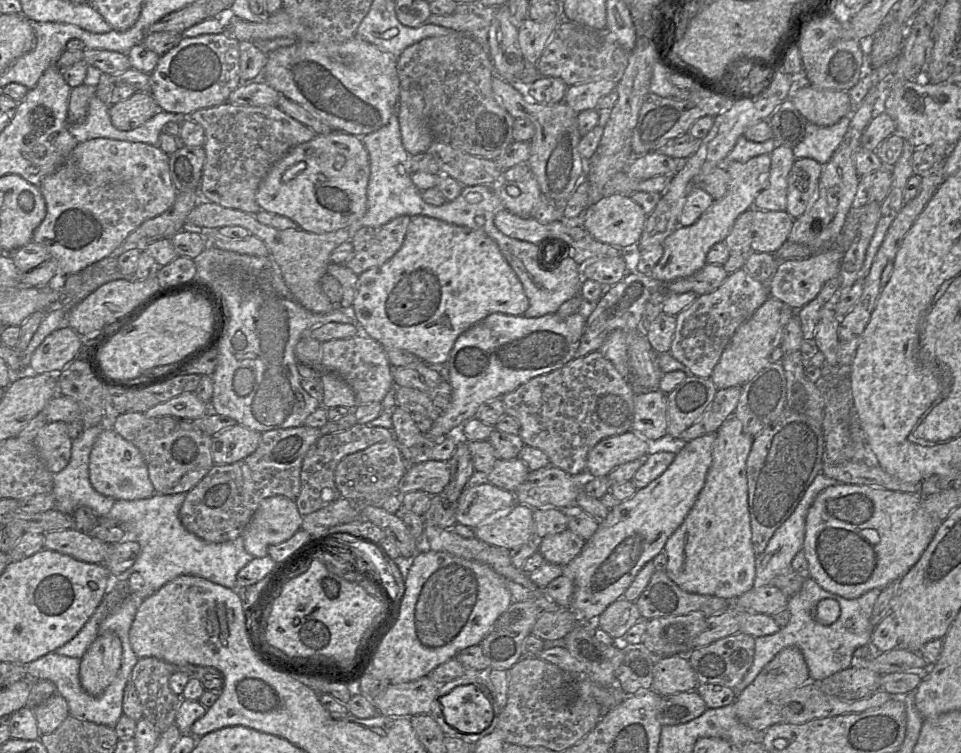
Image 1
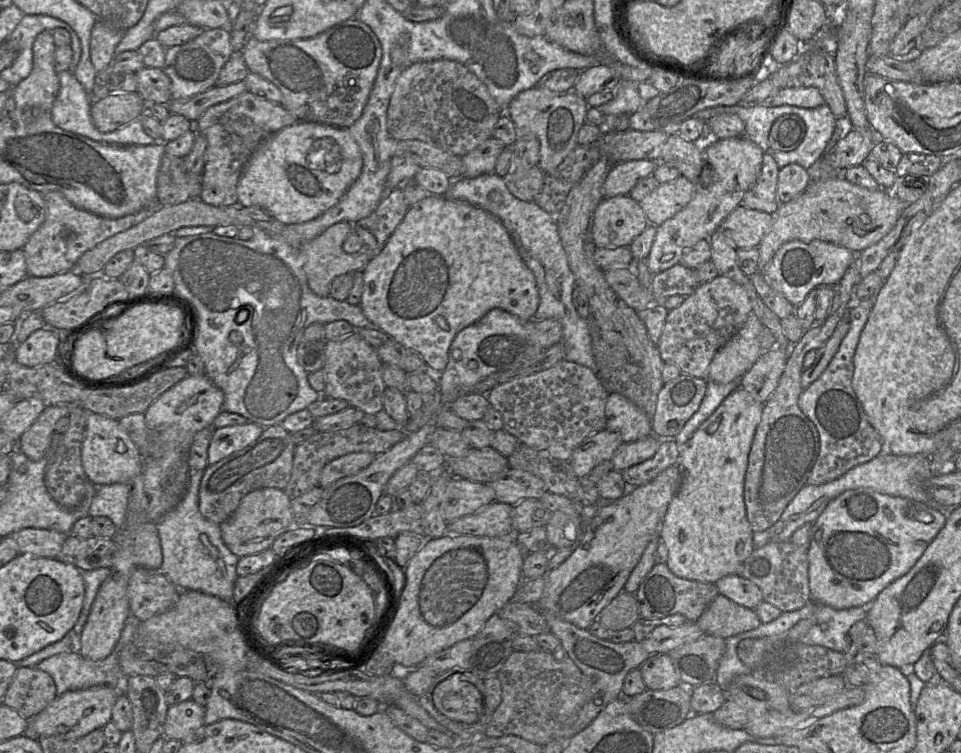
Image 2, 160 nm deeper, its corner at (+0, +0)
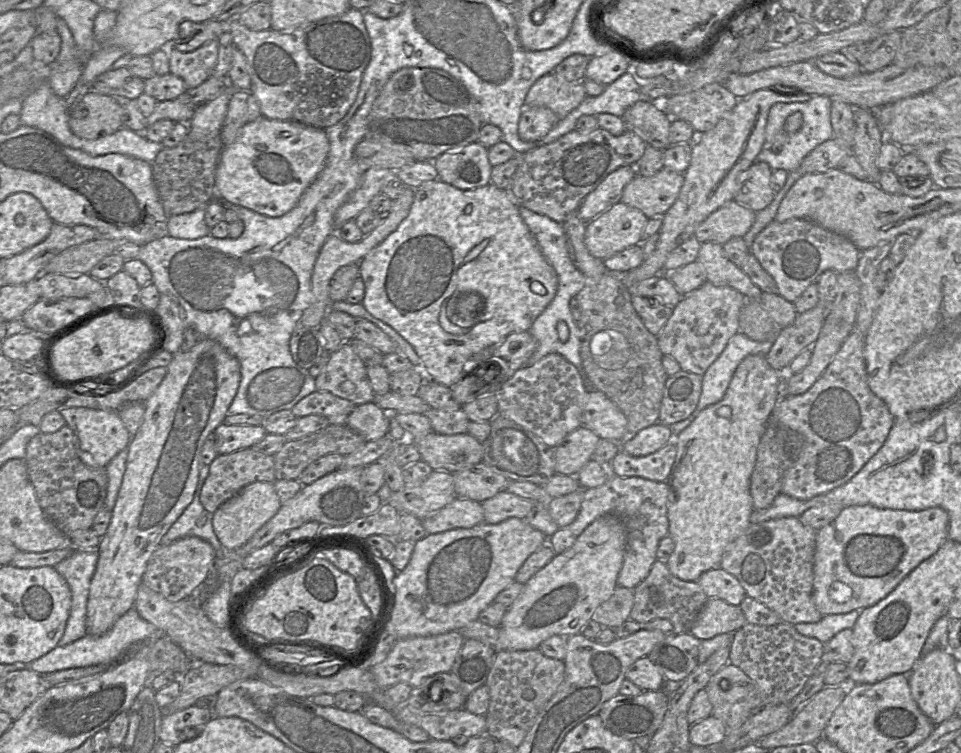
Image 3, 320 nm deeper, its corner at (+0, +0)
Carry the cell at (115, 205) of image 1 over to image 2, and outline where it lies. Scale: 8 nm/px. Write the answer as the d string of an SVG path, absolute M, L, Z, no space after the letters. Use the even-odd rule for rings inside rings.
M60 192L44 195L47 205L46 219L22 248L26 258L28 276L49 277L72 270L77 260L97 244L123 232L146 219L154 208L119 218L109 218L77 208Z

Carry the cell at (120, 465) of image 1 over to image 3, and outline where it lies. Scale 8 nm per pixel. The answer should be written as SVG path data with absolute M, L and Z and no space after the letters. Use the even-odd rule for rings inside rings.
M70 407L59 412L74 433L74 445L78 456L90 467L105 468L121 450L127 448L132 438L118 411Z

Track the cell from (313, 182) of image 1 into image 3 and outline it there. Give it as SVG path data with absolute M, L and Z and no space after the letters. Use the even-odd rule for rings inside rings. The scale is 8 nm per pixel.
M260 116L246 123L240 129L236 140L223 147L215 171L216 194L223 200L262 215L282 216L297 204L307 187L319 175L325 165L328 151L329 140L324 129L298 121Z

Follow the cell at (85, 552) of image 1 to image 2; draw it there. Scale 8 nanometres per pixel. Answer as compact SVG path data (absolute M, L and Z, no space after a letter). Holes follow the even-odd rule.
M25 528L6 537L17 543L20 554L57 558L68 534L56 530Z

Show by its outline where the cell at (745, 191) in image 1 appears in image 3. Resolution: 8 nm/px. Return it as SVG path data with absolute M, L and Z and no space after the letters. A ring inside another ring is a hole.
M771 89L757 90L747 97L737 98L735 107L725 113L711 130L698 135L692 143L691 160L688 168L683 173L684 183L679 195L671 208L661 217L662 224L659 230L659 241L654 252L638 268L621 275L621 281L627 289L637 282L663 273L668 255L688 238L694 236L698 225L711 213L722 207L725 203L734 200L734 196L738 191L737 176L741 172L748 170L755 163L758 154L765 145L765 128L770 108L779 102L807 102L811 97L807 93L782 94Z

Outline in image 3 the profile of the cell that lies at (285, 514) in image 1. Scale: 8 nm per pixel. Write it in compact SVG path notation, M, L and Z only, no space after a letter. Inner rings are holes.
M253 482L243 487L235 496L225 501L213 514L213 528L222 546L234 551L243 546L280 509L282 502L274 484Z

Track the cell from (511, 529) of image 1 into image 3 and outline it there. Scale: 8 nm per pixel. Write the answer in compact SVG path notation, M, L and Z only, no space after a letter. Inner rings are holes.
M457 497L421 520L427 534L441 533L455 528L472 528L484 522L484 510L478 501Z

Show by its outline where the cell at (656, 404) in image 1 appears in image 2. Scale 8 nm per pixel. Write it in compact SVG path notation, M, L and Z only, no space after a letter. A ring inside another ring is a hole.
M609 393L606 408L606 430L619 433L623 443L635 442L652 434L652 420L619 393Z

